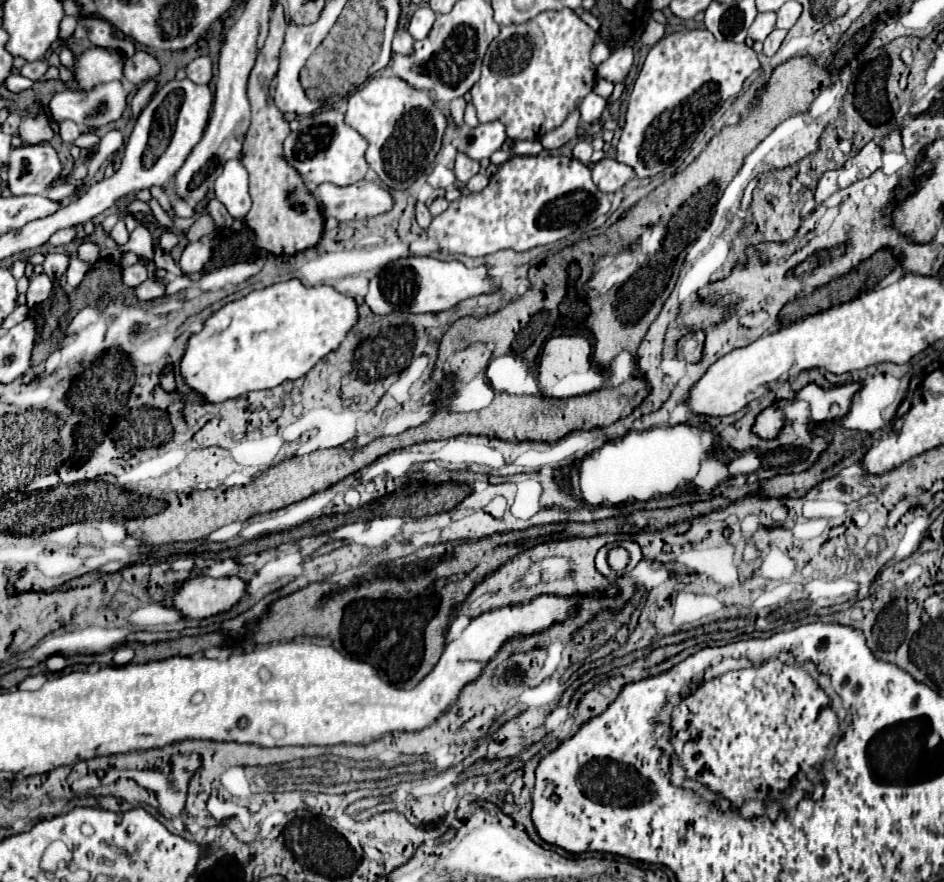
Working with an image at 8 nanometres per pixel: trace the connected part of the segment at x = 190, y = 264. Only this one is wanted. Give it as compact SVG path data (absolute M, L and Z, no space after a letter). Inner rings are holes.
M214 234L204 236L198 242L192 242L186 246L182 258L180 258L180 270L188 276L192 272L200 272L204 264L212 258L212 246L214 246Z

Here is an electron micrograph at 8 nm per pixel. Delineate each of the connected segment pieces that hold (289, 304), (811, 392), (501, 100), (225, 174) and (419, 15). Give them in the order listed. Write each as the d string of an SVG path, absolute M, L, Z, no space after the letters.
M300 280L278 282L262 290L254 290L248 296L234 300L212 314L202 332L188 340L186 354L182 358L182 376L188 386L202 394L208 402L224 402L252 390L276 388L286 380L296 380L308 374L308 370L334 352L344 336L358 322L358 304L354 298L336 292L332 286L304 286Z
M848 382L832 388L822 388L818 384L806 384L802 390L794 394L796 400L804 400L810 404L810 422L822 424L832 422L848 414L852 396L862 388L860 382Z
M568 8L560 12L548 10L524 24L502 28L486 50L480 80L470 90L478 120L504 122L508 128L508 136L516 140L540 140L544 132L560 126L566 120L568 112L572 112L572 108L576 108L596 84L596 66L590 62L590 48L594 38L596 32Z
M228 160L222 168L222 174L214 184L216 198L228 208L232 218L244 220L250 210L248 194L248 172L240 160Z
M426 4L420 6L420 8L412 14L412 18L410 18L410 24L408 24L410 36L412 36L414 40L422 40L424 36L428 36L434 20L436 20L436 14L434 14Z

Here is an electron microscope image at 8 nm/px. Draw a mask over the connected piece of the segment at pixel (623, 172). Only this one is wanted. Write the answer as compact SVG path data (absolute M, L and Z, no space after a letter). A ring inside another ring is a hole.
M604 158L592 166L592 182L602 192L616 192L622 188L624 182L628 182L632 176L632 168L626 164L616 162L614 158Z

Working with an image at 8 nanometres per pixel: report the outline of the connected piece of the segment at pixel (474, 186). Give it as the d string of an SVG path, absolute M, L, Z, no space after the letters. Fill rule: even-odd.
M474 174L470 180L468 180L468 184L466 184L466 188L468 188L468 192L480 192L480 190L484 190L488 186L488 176L486 174Z

